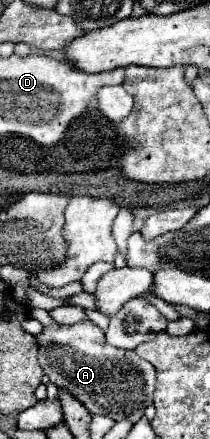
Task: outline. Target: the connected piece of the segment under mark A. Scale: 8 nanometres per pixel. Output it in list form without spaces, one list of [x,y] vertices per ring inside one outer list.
[[[80,320],[76,324],[56,324],[44,326],[42,332],[36,336],[38,350],[38,362],[44,370],[44,374],[50,378],[52,384],[58,388],[64,388],[68,394],[72,394],[76,400],[80,400],[90,414],[104,414],[112,420],[130,420],[138,422],[144,416],[144,410],[152,404],[152,392],[156,382],[156,370],[150,362],[142,360],[134,350],[120,350],[106,342],[104,332],[90,320]]]

